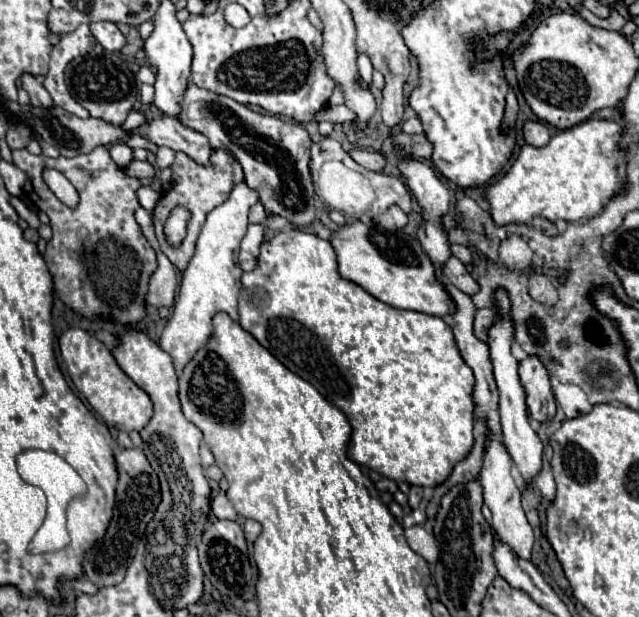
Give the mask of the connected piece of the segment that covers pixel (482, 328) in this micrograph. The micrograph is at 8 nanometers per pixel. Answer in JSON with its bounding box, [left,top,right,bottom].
[475,308,495,342]

